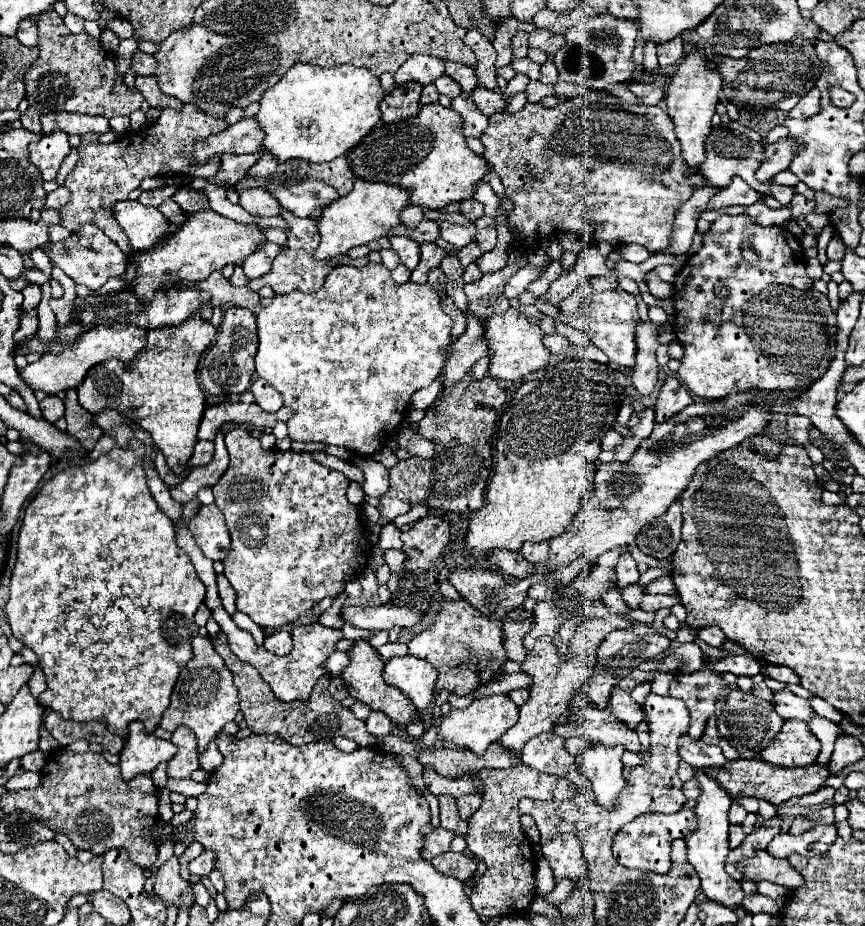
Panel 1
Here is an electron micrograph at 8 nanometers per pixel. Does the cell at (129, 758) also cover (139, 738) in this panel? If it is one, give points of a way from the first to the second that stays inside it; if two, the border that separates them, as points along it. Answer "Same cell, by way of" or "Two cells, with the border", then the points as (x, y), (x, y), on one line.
Same cell, by way of (132, 748)

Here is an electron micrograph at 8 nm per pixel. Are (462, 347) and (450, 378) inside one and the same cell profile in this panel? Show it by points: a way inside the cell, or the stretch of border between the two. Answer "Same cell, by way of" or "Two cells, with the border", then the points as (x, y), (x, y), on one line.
Same cell, by way of (460, 362)

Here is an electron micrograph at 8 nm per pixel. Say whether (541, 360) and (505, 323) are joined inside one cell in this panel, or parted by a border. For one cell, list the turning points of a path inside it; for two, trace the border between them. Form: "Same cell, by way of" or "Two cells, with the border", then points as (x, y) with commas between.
Same cell, by way of (519, 348)

